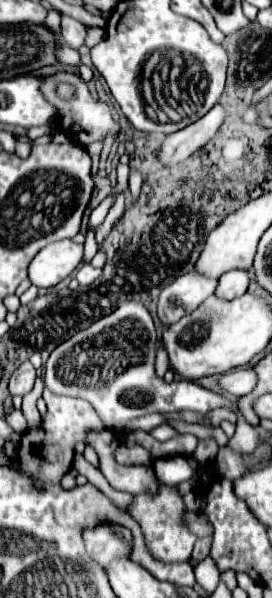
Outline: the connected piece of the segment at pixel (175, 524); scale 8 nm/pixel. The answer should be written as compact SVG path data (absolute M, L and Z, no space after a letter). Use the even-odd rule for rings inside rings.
M160 485L160 493L154 497L150 497L150 495L134 497L134 503L128 511L140 523L140 527L146 535L146 545L150 545L150 551L154 553L156 559L166 561L166 563L180 563L180 561L190 559L196 537L182 523L184 503L182 503L182 497L178 497L174 487ZM172 547L174 547L174 551L172 551Z

